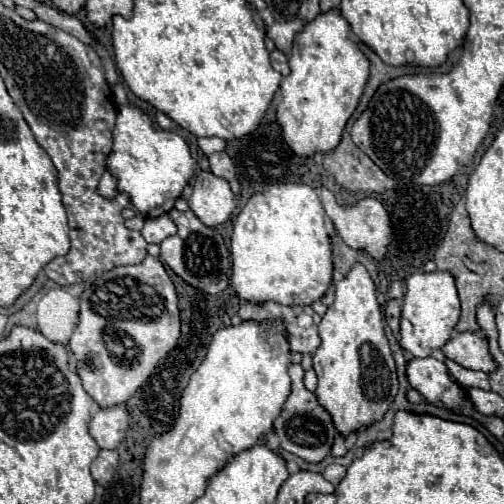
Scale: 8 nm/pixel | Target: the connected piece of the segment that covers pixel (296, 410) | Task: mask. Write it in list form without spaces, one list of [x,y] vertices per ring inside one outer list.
[[[291,364],[289,376],[291,376],[291,394],[289,394],[279,418],[275,420],[275,432],[281,440],[283,450],[287,450],[287,452],[311,462],[311,464],[317,464],[329,454],[333,440],[337,436],[337,430],[333,426],[327,410],[323,410],[319,406],[315,394],[303,386],[303,367],[301,364]]]

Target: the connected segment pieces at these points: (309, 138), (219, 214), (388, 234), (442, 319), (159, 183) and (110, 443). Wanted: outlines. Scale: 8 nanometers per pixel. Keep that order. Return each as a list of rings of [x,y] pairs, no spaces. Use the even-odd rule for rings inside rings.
[[[337,10],[319,14],[293,42],[293,52],[289,56],[291,74],[281,80],[281,102],[277,106],[277,124],[281,126],[281,138],[299,158],[313,158],[317,152],[329,154],[339,142],[349,116],[355,112],[359,98],[365,90],[369,76],[369,60],[361,54],[359,46],[349,38],[349,24],[341,18]]]
[[[197,172],[191,186],[193,194],[189,198],[189,208],[205,226],[215,228],[229,220],[233,208],[237,206],[229,182],[213,176],[211,172]]]
[[[321,188],[321,200],[323,200],[323,208],[327,212],[327,216],[331,218],[331,222],[335,224],[337,234],[343,238],[343,242],[353,248],[353,250],[361,250],[367,256],[371,256],[373,260],[383,260],[387,254],[387,244],[391,244],[393,240],[393,230],[391,230],[391,220],[389,214],[385,210],[385,206],[375,200],[375,198],[363,198],[353,206],[341,206],[337,204],[335,196]]]
[[[423,272],[407,278],[407,292],[401,306],[401,330],[399,346],[415,358],[425,358],[433,350],[441,348],[449,340],[449,332],[459,320],[459,298],[455,290],[455,280],[449,272]]]
[[[119,106],[117,108],[117,124],[113,130],[113,152],[107,158],[107,168],[117,176],[117,190],[127,192],[131,196],[131,204],[135,210],[143,214],[143,218],[157,218],[167,214],[175,200],[181,196],[185,184],[195,172],[195,162],[191,158],[187,142],[175,134],[175,132],[165,132],[153,126],[153,122],[147,118],[147,114],[135,106]]]
[[[111,406],[109,410],[97,410],[89,422],[89,434],[99,448],[115,450],[129,430],[129,416],[125,406]]]

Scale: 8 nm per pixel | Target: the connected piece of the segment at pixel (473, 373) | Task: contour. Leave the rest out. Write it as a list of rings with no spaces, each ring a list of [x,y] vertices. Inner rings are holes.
[[[445,358],[445,366],[449,368],[451,376],[459,382],[461,388],[481,388],[481,390],[489,390],[489,376],[485,372],[477,372],[477,370],[469,370],[459,366],[457,362]]]

